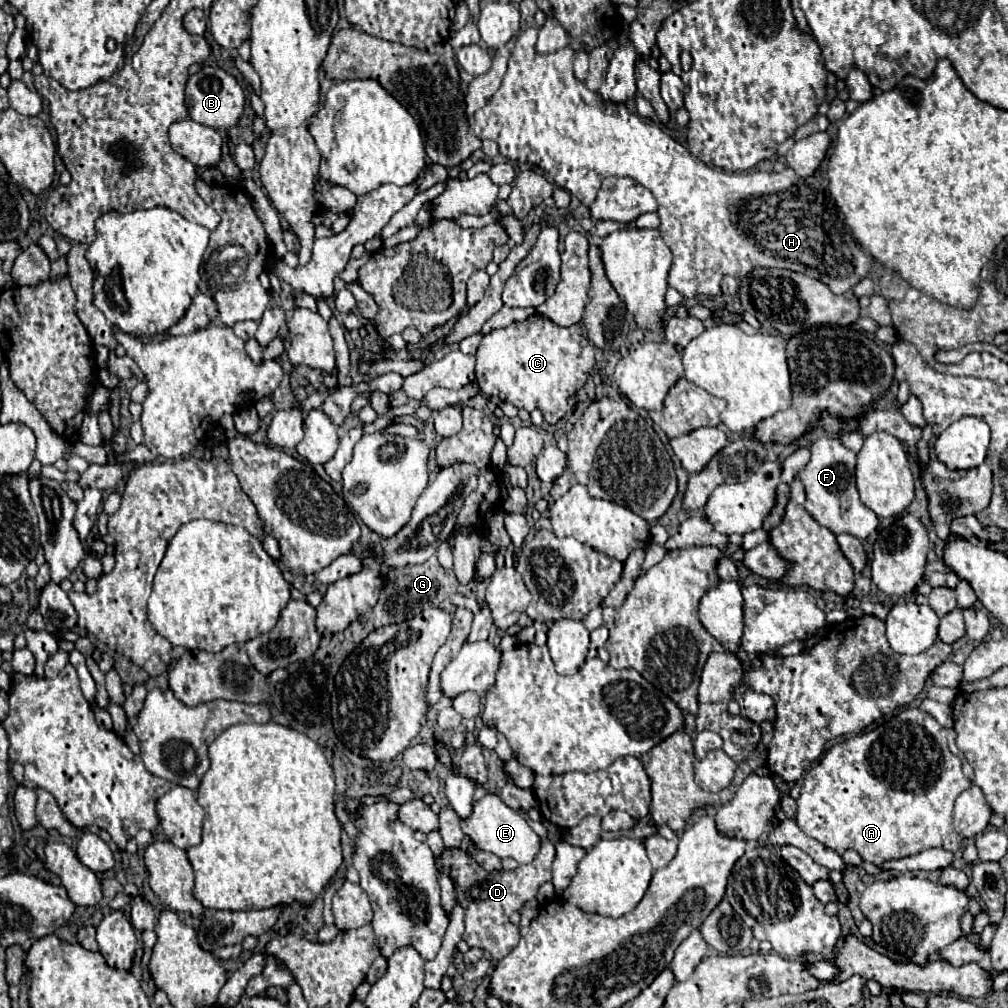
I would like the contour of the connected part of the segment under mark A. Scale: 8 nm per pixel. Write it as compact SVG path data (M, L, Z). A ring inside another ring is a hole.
M903 708L883 726L831 746L803 778L795 816L795 820L799 818L799 828L837 854L853 848L863 860L877 866L925 848L957 852L963 838L951 824L953 804L971 782L963 776L961 760L947 748L945 734L945 728L939 728L929 714L919 712L919 708Z

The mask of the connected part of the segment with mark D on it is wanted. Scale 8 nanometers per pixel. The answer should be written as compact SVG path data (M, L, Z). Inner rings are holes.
M545 840L539 856L531 864L519 866L515 870L485 872L471 856L463 850L443 850L437 864L457 882L457 900L465 908L465 934L463 940L473 948L487 950L493 956L493 962L503 960L519 942L519 928L509 922L509 916L519 910L527 900L537 896L537 890L543 882L551 880L551 864L555 860L555 846Z

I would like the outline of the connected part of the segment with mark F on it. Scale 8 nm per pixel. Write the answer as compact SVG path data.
M825 436L811 444L811 460L799 472L799 478L807 492L805 508L821 526L829 528L833 534L845 532L865 540L871 532L877 530L879 518L859 500L855 486L855 462L857 456L849 448L845 448L839 438Z

